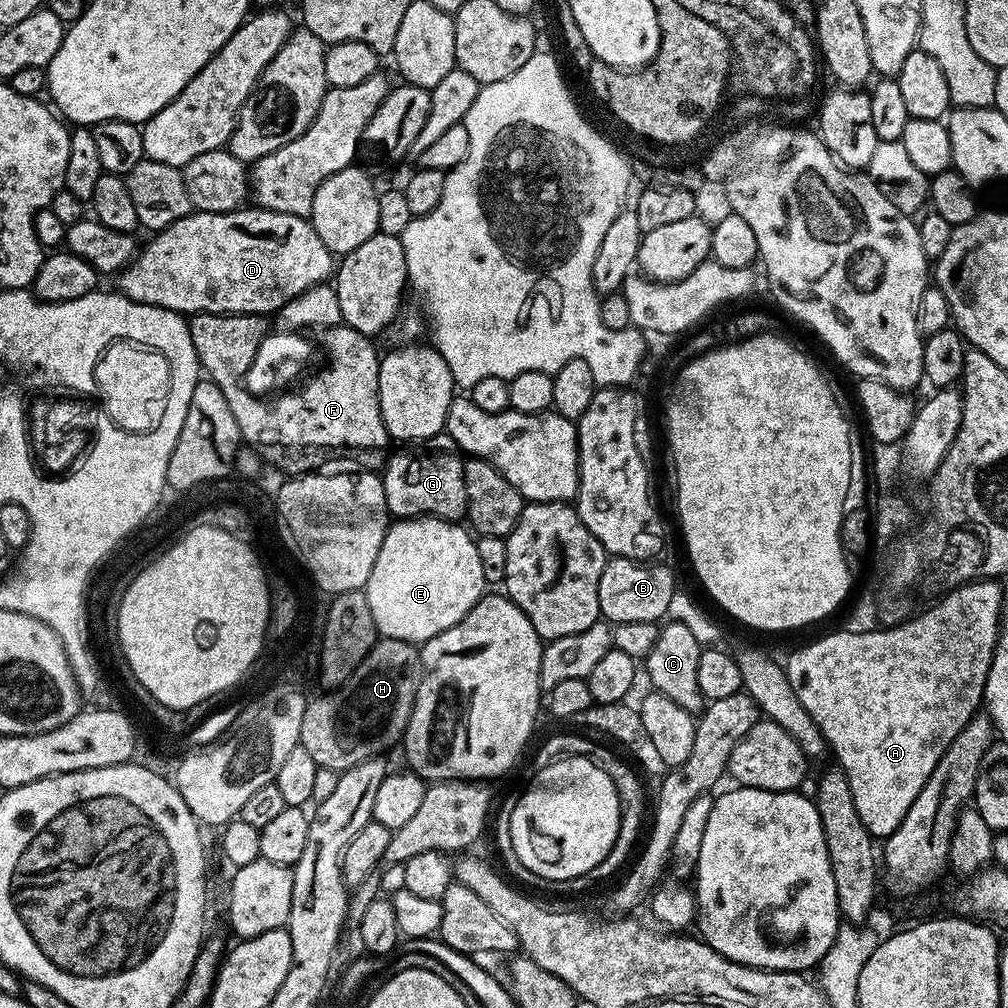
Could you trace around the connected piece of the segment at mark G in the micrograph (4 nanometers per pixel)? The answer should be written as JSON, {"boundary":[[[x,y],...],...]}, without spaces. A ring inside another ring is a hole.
{"boundary":[[[447,434],[430,436],[401,448],[404,449],[394,453],[382,471],[389,513],[396,518],[429,514],[444,520],[459,521],[467,513],[468,503],[464,481],[465,457],[454,438]]]}

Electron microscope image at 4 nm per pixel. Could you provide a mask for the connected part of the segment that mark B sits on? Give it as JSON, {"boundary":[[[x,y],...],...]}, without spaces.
{"boundary":[[[613,556],[605,559],[602,578],[598,578],[598,606],[601,617],[615,626],[622,622],[655,624],[667,617],[670,598],[678,591],[672,572],[661,562],[641,562]]]}

